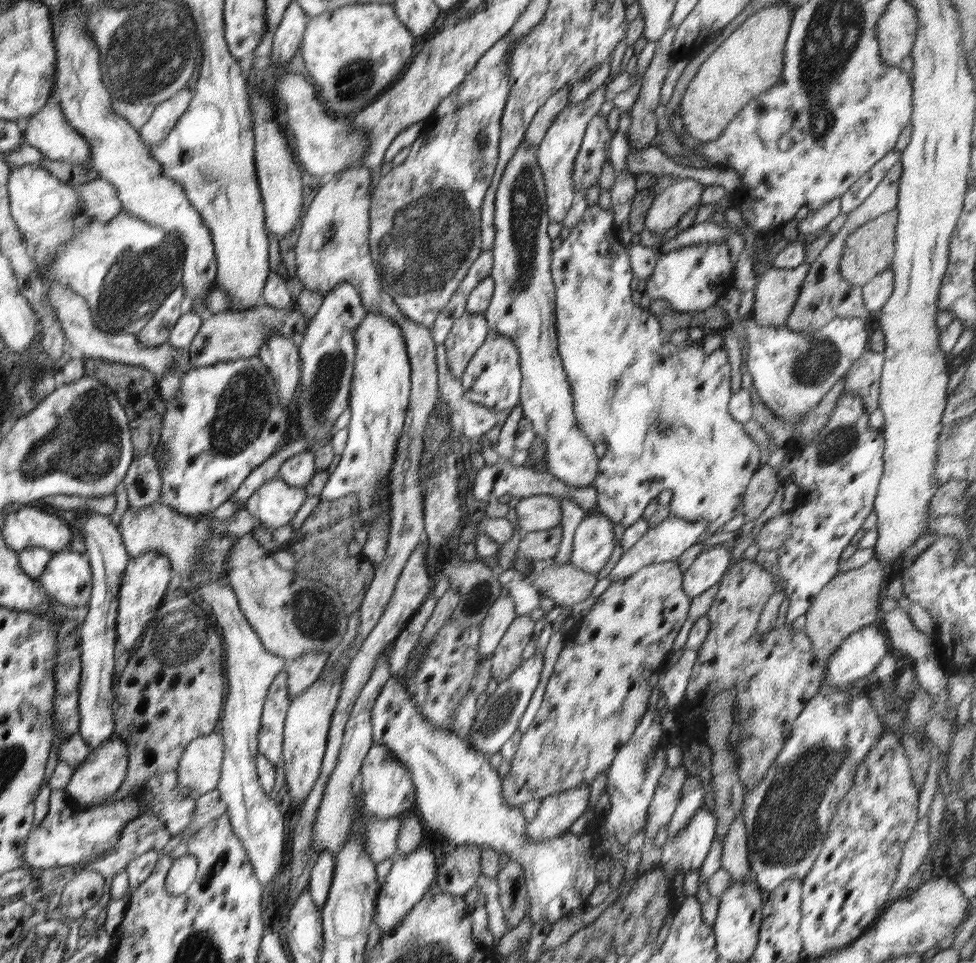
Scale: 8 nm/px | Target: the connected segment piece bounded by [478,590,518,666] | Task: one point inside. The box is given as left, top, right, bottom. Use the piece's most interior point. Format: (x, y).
(502, 613)

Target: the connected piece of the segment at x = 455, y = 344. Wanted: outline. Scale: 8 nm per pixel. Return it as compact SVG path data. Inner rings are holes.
M465 312L453 324L448 338L443 342L447 365L456 380L461 380L465 366L484 342L489 328L483 314Z

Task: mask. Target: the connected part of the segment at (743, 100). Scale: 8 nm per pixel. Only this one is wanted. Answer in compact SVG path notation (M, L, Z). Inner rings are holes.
M773 4L770 8L762 8L749 16L717 49L698 67L694 78L690 81L680 101L682 120L685 132L694 139L707 143L718 139L738 112L750 103L753 98L765 93L770 87L781 80L784 66L785 42L791 27L794 7L789 4Z

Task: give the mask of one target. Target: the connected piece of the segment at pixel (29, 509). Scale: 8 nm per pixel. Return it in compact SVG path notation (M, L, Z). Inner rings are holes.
M27 505L26 508L7 514L1 535L5 543L17 553L36 546L54 554L69 548L72 540L70 526L62 522L57 514L40 510L40 505Z

